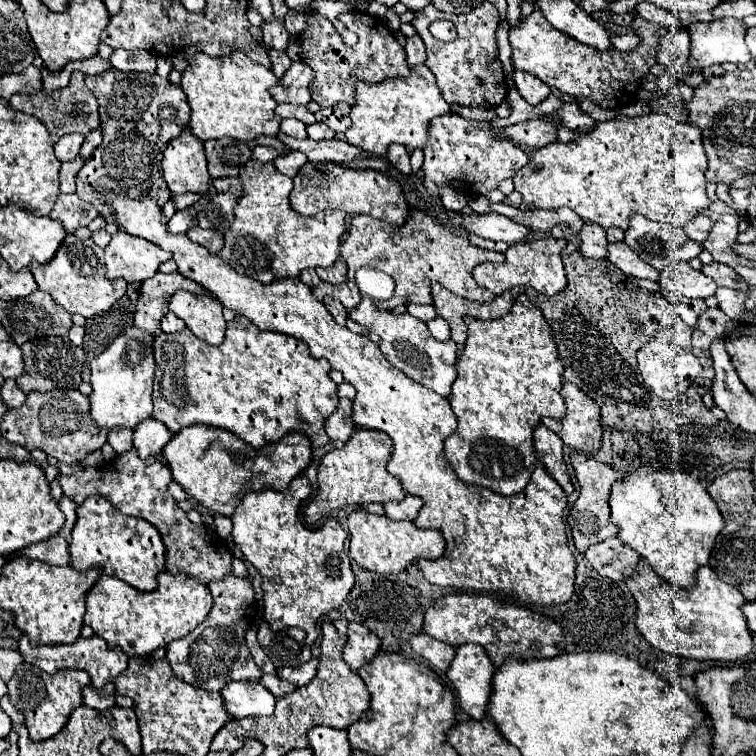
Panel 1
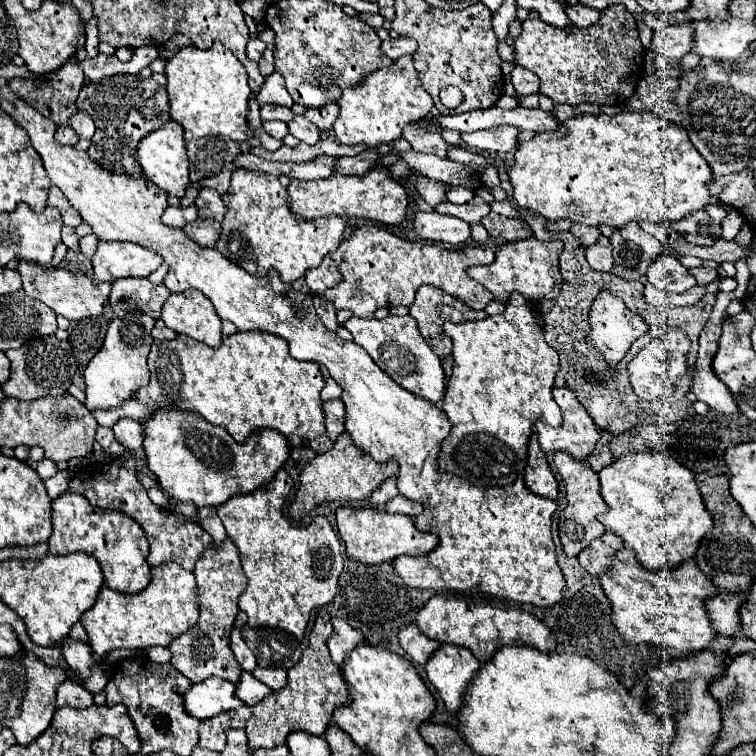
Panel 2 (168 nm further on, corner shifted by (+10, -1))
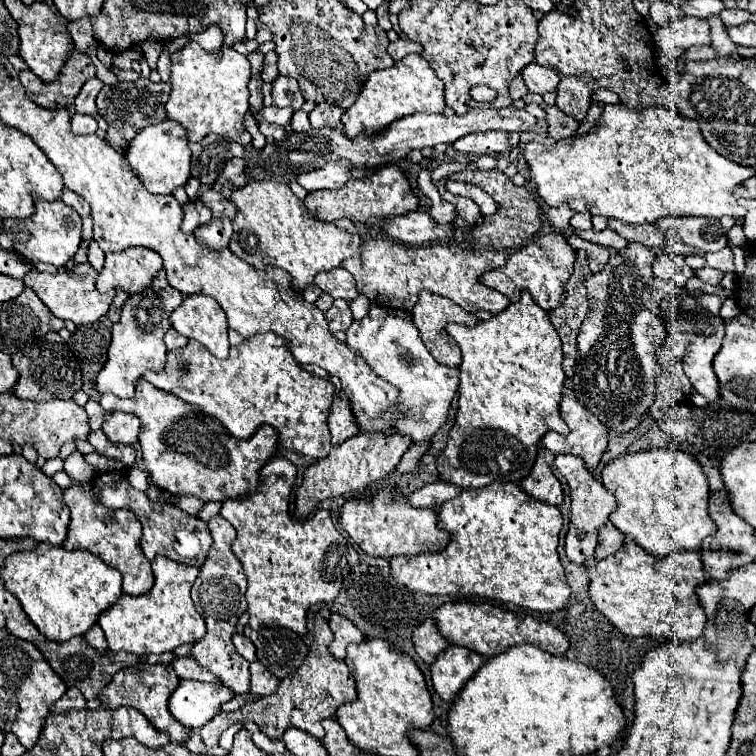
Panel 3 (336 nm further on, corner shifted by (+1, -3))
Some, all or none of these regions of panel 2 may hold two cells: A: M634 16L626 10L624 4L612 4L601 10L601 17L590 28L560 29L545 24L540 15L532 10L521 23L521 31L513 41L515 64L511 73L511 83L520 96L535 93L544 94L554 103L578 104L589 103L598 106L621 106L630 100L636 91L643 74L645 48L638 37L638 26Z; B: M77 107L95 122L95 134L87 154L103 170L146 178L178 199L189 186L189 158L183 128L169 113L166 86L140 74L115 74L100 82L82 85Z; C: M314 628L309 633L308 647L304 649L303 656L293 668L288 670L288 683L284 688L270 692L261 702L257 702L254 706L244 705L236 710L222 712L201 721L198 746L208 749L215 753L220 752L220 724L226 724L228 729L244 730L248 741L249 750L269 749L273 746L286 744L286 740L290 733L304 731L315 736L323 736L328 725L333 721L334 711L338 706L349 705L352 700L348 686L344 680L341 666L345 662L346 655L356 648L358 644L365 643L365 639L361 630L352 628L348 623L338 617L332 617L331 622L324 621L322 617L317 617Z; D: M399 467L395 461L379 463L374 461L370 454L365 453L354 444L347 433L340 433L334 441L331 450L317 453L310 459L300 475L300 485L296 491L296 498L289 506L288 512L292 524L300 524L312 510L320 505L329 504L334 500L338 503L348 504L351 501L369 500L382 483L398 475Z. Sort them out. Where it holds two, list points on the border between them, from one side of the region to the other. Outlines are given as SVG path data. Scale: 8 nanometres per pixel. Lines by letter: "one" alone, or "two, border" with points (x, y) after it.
A: two, border (517, 66), (520, 65), (529, 69), (539, 79), (539, 91)
B: two, border (171, 119), (147, 133), (137, 144), (136, 160), (145, 177)
C: two, border (331, 622), (332, 632), (326, 644), (330, 658), (340, 667)
D: one

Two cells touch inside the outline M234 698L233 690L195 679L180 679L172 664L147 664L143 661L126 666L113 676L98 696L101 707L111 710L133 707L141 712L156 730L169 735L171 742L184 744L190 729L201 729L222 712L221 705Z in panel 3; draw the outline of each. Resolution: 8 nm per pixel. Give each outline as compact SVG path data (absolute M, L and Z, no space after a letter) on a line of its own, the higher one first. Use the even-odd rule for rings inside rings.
M143 661L126 666L119 670L113 676L108 686L101 690L98 696L101 707L111 710L121 707L133 707L135 710L141 712L149 723L155 727L156 730L165 732L169 735L171 742L176 744L184 744L185 739L188 739L190 729L181 726L177 719L171 716L169 712L168 703L169 698L179 686L180 678L177 676L172 664L147 664Z
M180 679L179 686L169 698L171 716L181 726L201 729L205 723L222 712L221 705L234 698L233 690L195 679Z

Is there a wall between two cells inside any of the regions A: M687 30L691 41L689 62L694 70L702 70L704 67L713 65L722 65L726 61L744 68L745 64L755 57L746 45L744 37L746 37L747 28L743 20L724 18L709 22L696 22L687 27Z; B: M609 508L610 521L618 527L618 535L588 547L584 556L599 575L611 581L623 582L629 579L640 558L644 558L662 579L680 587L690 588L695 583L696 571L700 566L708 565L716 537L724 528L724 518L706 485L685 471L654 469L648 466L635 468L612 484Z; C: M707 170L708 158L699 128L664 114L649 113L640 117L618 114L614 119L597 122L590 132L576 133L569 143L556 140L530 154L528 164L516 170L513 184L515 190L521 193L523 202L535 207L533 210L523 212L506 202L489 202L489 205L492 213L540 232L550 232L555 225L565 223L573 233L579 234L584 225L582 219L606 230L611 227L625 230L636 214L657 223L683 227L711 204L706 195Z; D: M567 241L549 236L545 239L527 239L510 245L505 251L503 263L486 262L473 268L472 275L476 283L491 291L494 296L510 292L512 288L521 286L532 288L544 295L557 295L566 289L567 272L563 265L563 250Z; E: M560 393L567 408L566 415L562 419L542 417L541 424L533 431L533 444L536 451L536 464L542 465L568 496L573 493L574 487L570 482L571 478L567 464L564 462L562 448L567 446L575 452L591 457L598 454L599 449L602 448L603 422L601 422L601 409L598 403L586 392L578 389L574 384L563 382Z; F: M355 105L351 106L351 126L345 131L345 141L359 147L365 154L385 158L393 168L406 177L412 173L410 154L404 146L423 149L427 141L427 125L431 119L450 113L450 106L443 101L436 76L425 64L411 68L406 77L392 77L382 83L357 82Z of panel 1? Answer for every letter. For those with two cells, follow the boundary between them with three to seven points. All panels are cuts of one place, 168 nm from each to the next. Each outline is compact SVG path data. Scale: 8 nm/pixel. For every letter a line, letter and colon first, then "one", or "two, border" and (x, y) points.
A: one
B: two, border (616, 536), (633, 548), (640, 557)
C: two, border (535, 208), (556, 209), (561, 206), (567, 206), (581, 219)
D: one
E: two, border (541, 424), (549, 428), (561, 440), (563, 446)
F: two, border (403, 146), (397, 142), (391, 143), (385, 150), (384, 156)

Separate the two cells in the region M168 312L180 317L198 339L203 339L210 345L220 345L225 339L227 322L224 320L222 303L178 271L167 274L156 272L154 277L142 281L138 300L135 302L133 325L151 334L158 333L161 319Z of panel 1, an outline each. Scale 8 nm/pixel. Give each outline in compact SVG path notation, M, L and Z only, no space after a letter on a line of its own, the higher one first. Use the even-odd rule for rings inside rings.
M178 271L167 274L156 272L154 277L142 281L138 300L135 302L133 325L151 334L158 333L162 317L169 312L170 297L178 291L207 293Z
M178 291L170 297L169 312L180 317L198 339L214 346L224 341L227 322L223 305L212 294Z

